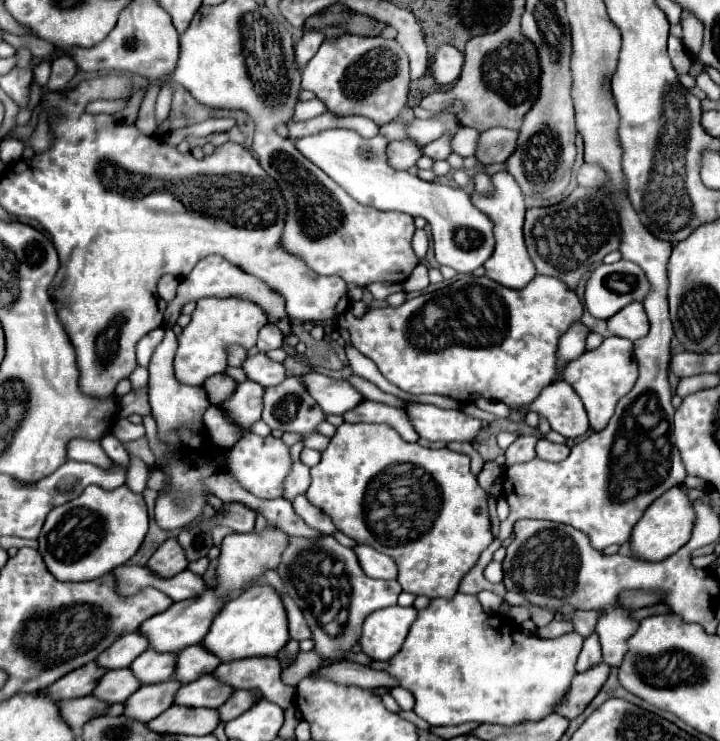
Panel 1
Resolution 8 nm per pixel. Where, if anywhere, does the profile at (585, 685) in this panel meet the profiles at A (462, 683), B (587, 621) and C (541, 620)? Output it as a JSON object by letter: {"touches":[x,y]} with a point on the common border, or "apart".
{"A":{"touches":[564,694]},"B":"apart","C":"apart"}

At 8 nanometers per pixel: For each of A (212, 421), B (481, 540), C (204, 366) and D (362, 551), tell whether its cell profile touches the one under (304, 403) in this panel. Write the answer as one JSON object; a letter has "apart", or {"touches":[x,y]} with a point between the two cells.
{"A":"apart","B":{"touches":[326,446]},"C":"apart","D":"apart"}

